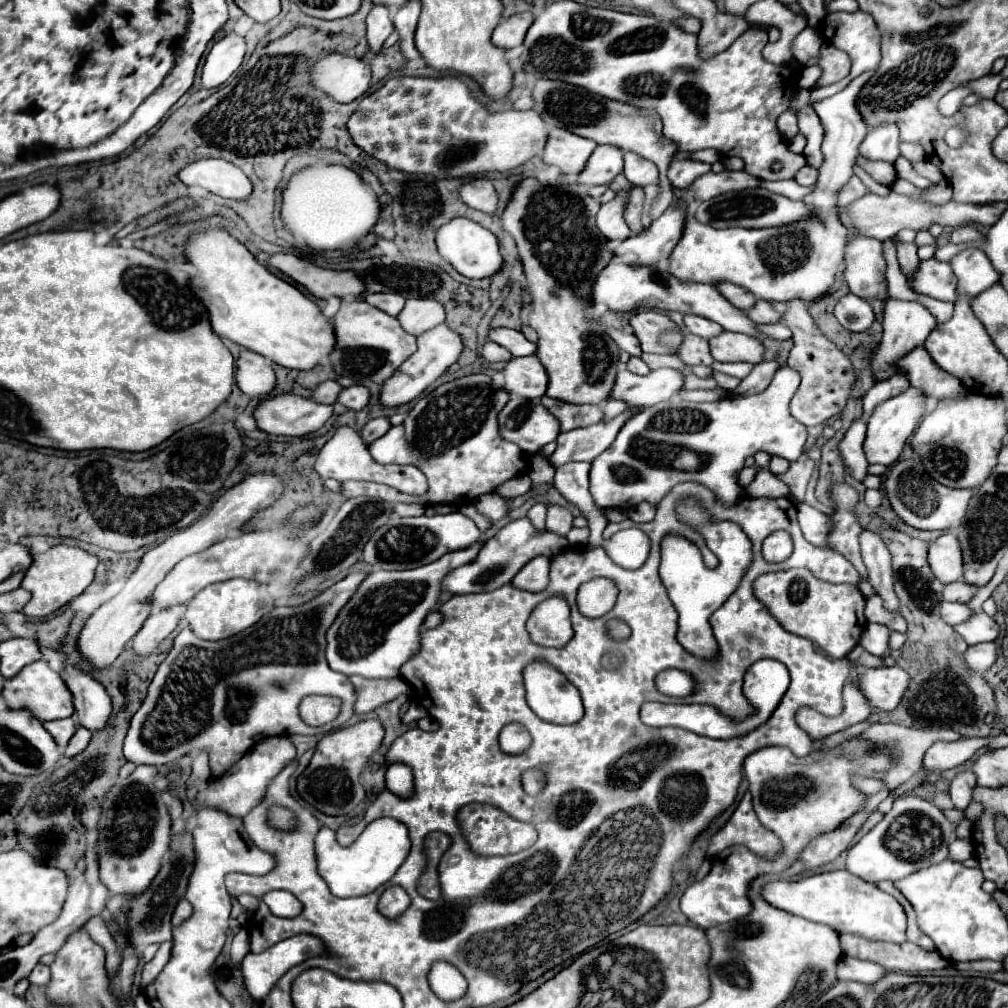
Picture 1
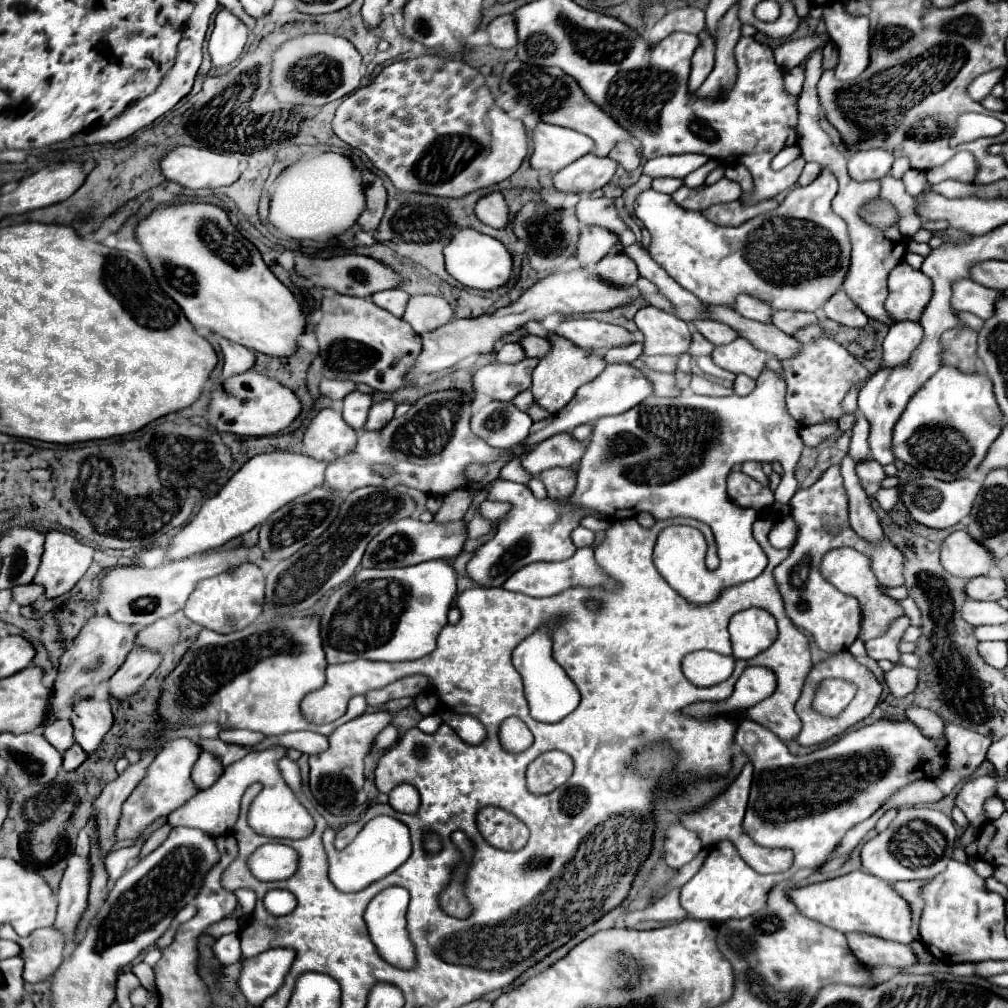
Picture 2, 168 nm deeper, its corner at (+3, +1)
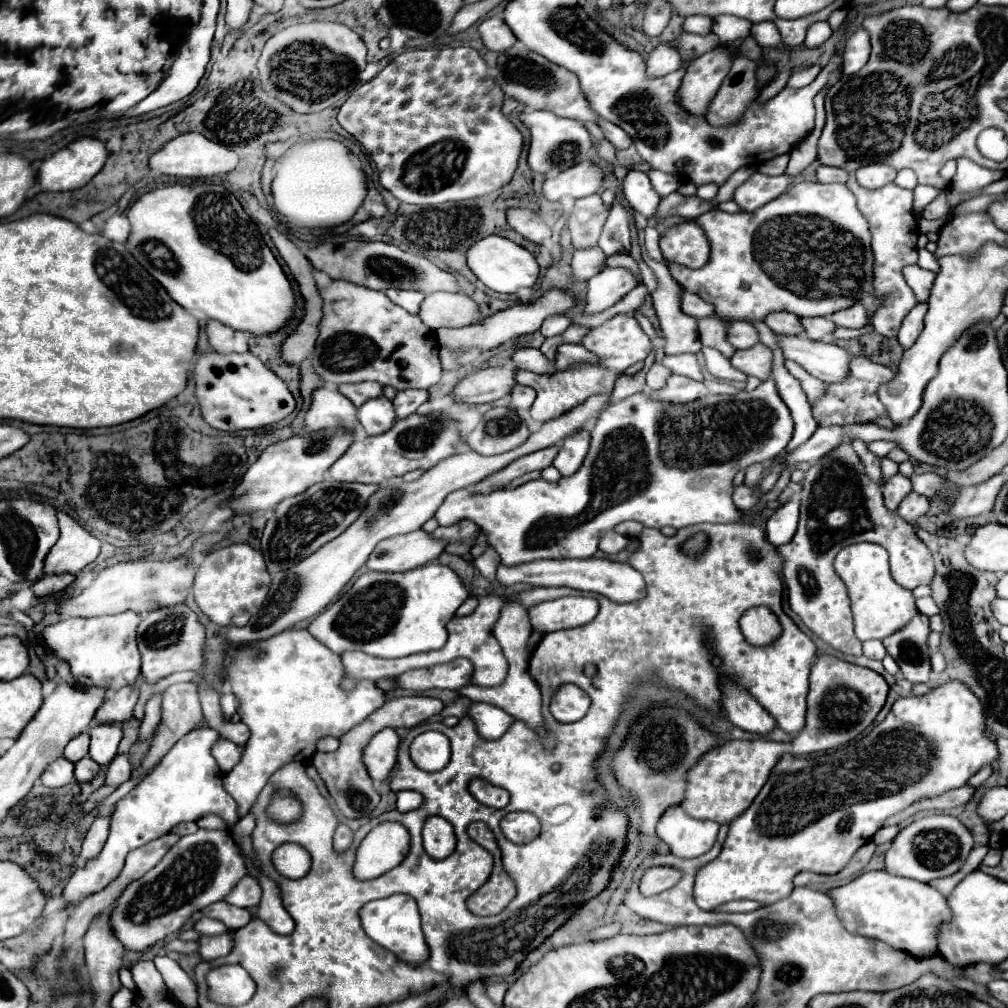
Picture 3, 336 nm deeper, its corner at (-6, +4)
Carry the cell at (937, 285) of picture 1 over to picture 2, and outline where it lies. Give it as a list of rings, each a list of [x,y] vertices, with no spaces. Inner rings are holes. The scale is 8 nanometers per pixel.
[[[957,280],[953,284],[953,306],[983,320],[991,318],[991,312],[995,312],[995,300],[999,300],[999,296],[1003,296],[1003,292],[985,288],[973,280]]]

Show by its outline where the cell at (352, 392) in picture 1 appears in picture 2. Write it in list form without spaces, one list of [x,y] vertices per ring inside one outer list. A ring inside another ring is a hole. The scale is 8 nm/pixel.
[[[351,392],[343,402],[341,402],[341,410],[343,410],[343,418],[345,422],[355,428],[361,430],[363,424],[367,422],[367,412],[373,404],[373,398],[363,394],[363,392]]]

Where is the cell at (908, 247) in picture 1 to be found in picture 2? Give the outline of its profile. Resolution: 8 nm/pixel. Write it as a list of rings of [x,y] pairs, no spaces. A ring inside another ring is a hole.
[[[905,260],[899,262],[889,274],[889,298],[885,302],[893,322],[921,318],[923,308],[933,296],[931,278],[919,270],[913,270]]]

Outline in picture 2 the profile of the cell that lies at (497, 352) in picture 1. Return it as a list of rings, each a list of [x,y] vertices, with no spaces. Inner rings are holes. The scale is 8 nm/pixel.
[[[503,344],[503,348],[497,352],[497,362],[503,364],[515,364],[525,358],[525,352],[519,344]]]

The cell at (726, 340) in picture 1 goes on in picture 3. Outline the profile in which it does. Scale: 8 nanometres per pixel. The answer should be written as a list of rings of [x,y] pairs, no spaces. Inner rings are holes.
[[[756,343],[750,349],[740,349],[730,357],[730,363],[746,373],[754,375],[760,381],[766,381],[770,377],[770,365],[772,365],[772,349],[766,347],[764,343]]]

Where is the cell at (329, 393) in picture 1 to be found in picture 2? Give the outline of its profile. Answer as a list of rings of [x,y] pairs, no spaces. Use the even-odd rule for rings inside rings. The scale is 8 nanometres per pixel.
[[[323,380],[321,386],[319,386],[321,394],[335,400],[335,402],[341,402],[347,394],[351,394],[355,390],[355,384],[351,382],[339,382],[339,380]]]

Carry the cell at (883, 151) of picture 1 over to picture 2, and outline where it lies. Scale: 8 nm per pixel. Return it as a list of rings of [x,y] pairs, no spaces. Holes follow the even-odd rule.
[[[865,150],[857,152],[849,158],[847,168],[849,176],[857,182],[863,180],[879,180],[885,174],[889,174],[893,164],[893,154],[887,150]]]

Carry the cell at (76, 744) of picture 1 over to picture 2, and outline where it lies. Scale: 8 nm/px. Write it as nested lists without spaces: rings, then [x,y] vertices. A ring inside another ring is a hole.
[[[77,744],[63,754],[63,770],[75,770],[87,760],[87,754]]]

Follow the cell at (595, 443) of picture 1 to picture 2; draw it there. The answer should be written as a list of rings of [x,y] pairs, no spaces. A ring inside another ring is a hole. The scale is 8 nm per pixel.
[[[557,434],[543,444],[533,446],[531,452],[521,456],[521,466],[531,476],[537,476],[547,468],[577,464],[583,456],[583,450],[585,444],[577,442],[571,434]]]

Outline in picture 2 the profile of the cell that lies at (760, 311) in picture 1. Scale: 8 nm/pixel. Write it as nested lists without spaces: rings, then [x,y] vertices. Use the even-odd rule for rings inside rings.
[[[789,310],[773,312],[773,324],[785,334],[793,334],[795,330],[801,330],[815,322],[817,322],[817,316],[811,312],[789,312]]]

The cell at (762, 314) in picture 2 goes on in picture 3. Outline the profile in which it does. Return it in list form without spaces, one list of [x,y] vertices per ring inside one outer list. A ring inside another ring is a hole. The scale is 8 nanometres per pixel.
[[[776,311],[776,313],[770,313],[764,323],[776,333],[776,335],[802,335],[802,325],[800,325],[800,319],[792,313],[786,313],[786,311]]]

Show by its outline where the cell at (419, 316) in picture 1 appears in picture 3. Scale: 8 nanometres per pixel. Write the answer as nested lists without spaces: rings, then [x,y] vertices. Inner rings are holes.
[[[430,293],[422,301],[418,317],[430,329],[464,327],[478,321],[478,305],[462,293]]]

